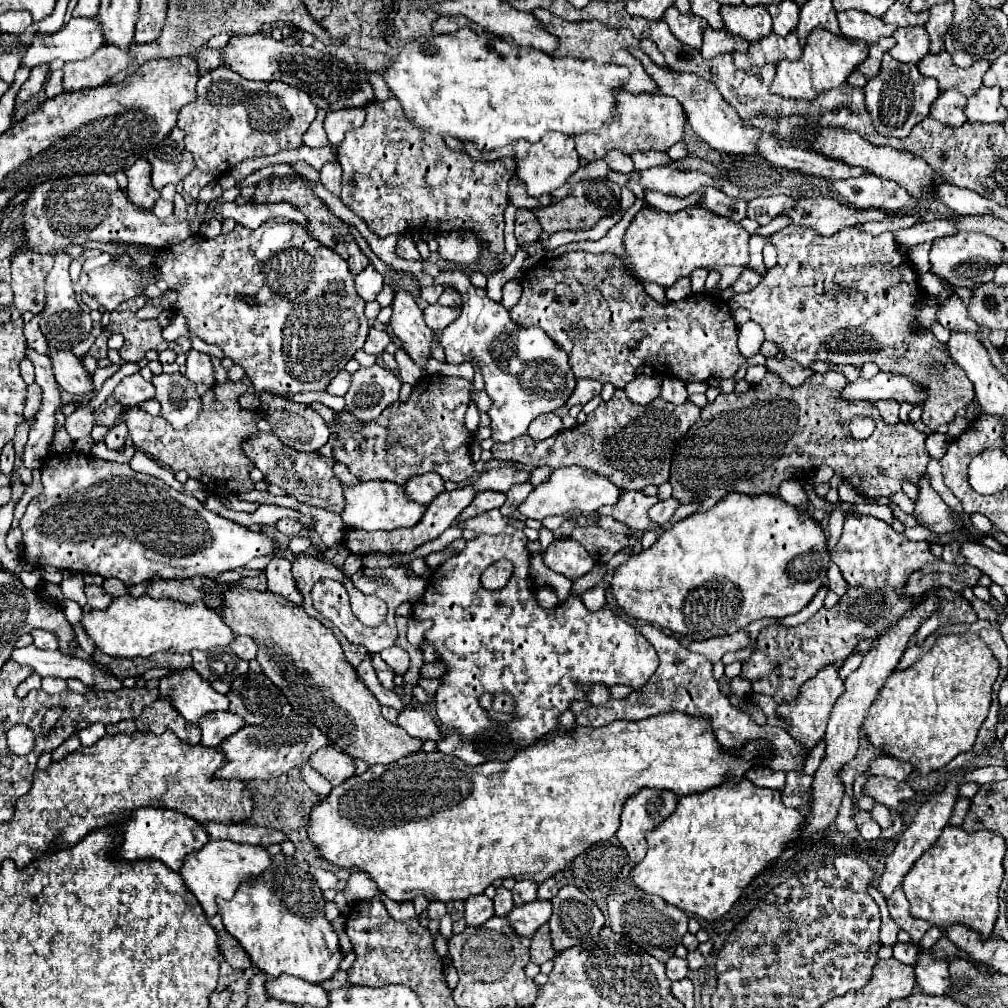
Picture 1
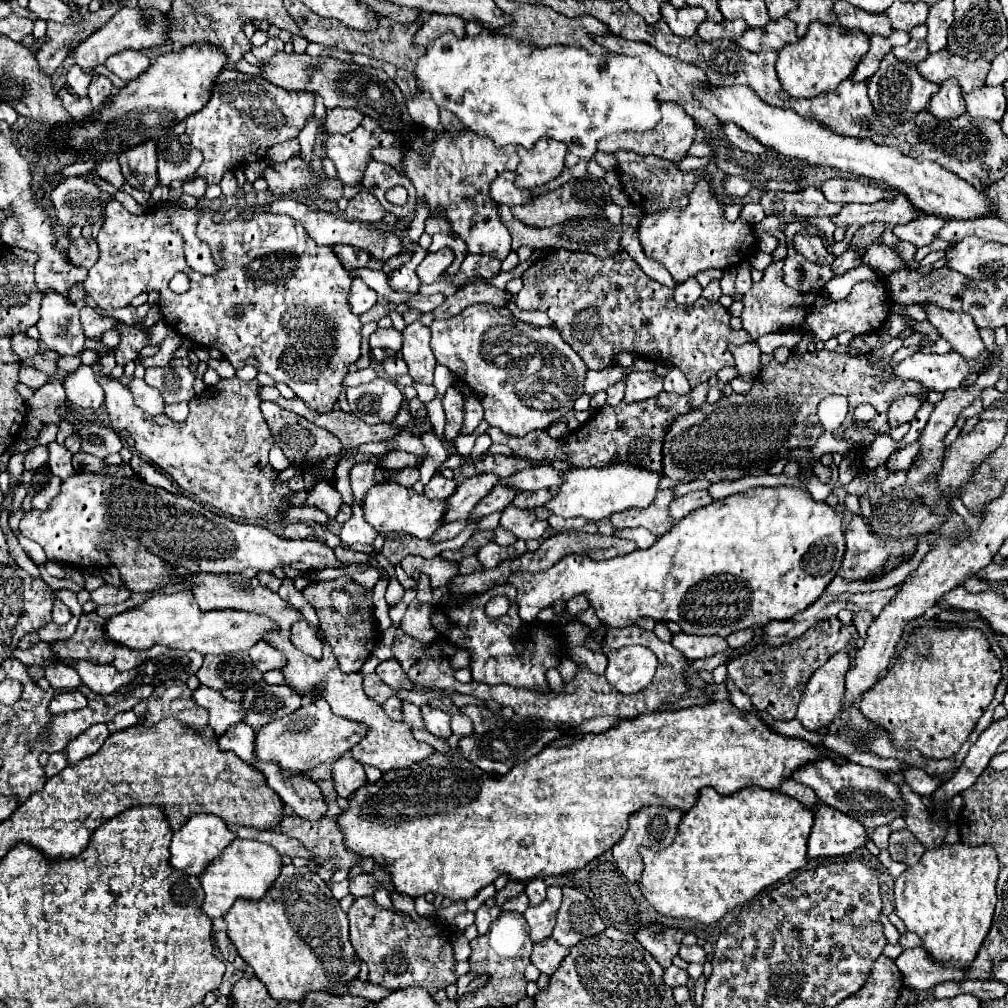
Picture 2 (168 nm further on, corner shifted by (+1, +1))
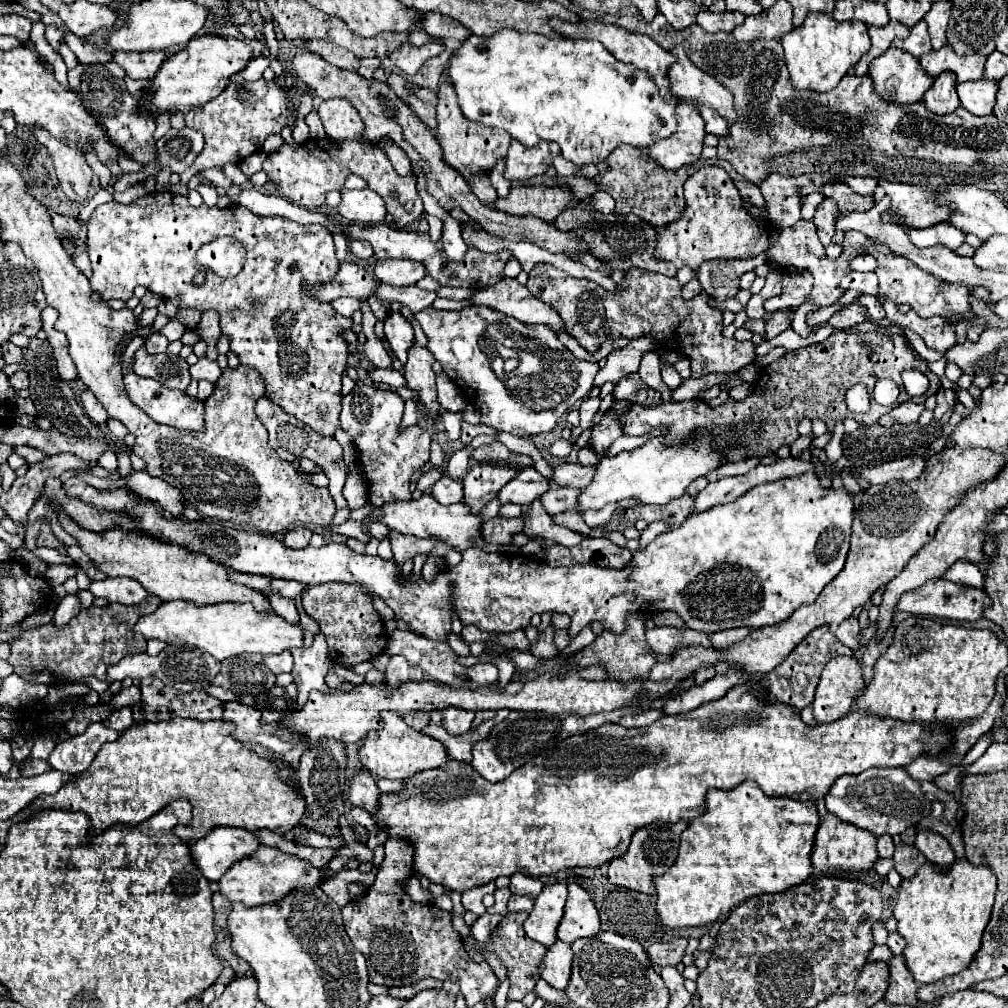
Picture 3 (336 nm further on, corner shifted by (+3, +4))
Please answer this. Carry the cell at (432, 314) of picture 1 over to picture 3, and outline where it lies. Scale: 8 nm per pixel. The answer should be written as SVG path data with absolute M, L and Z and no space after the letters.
M505 278L499 284L477 288L477 292L469 298L477 306L489 306L507 316L513 316L525 324L545 324L555 334L567 332L563 318L553 310L553 306L539 302L525 286L517 280Z

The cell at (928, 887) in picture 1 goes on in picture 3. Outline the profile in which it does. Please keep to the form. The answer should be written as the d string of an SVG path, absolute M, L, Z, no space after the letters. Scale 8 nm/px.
M955 860L947 872L925 864L911 880L901 882L893 916L897 920L897 932L907 942L903 958L915 982L933 984L969 966L981 948L981 936L991 918L995 888L997 882L989 866L973 866L969 860Z

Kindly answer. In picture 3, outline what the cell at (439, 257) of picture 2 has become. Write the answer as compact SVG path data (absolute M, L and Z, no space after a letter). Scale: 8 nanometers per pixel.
M377 260L373 276L381 284L389 286L409 286L425 276L425 266L413 260Z

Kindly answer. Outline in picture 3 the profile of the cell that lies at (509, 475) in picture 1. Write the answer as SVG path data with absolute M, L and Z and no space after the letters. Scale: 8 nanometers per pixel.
M559 464L553 468L551 488L555 486L571 486L571 488L585 488L593 480L593 466L581 464Z

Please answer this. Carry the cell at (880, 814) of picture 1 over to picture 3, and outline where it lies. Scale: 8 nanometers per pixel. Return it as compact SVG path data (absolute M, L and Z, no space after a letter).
M907 844L895 848L893 860L895 860L895 870L901 874L901 878L913 878L913 874L917 874L917 870L927 862L925 856L915 846Z

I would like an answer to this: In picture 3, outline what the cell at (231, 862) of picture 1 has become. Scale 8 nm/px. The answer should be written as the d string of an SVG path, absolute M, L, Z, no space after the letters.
M261 846L257 850L257 854L253 854L249 858L243 858L241 862L231 866L223 874L223 878L219 880L219 890L231 902L243 902L245 906L253 908L253 906L261 906L261 904L279 902L281 898L285 898L285 894L289 894L293 890L319 886L321 878L323 878L321 870L311 866L309 862L305 862L305 860L293 856L293 854L285 854L281 850Z

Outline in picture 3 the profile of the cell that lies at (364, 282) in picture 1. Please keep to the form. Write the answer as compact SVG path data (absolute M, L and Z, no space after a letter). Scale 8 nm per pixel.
M337 298L331 302L333 310L337 310L337 314L345 316L345 318L351 318L355 310L359 310L359 298Z

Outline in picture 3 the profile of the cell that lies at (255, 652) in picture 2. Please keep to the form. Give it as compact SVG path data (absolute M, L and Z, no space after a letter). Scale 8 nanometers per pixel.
M281 652L281 654L275 654L275 656L267 656L265 664L269 666L269 670L273 674L291 672L291 668L293 668L293 656L291 656L291 652Z

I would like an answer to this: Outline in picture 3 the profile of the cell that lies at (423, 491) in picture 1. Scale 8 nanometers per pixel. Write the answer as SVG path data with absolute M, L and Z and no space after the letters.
M443 476L435 486L433 486L433 498L441 504L457 504L463 502L463 486L461 482Z

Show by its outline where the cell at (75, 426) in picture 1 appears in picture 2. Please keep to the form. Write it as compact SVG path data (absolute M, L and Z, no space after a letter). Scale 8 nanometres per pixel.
M39 445L39 447L35 447L35 449L31 449L27 453L27 457L25 457L25 469L37 471L47 461L49 461L49 449L47 449L47 445Z

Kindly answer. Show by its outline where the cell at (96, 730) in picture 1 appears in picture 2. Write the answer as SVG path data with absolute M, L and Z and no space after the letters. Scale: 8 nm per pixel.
M103 723L91 725L91 729L87 729L87 733L81 733L79 737L75 737L75 741L71 741L71 745L67 745L69 763L77 763L77 761L97 753L97 749L103 745L103 741L107 737L109 737L107 725L103 725Z

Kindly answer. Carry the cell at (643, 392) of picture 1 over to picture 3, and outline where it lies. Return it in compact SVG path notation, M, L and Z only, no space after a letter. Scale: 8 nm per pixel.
M629 374L621 378L613 390L615 400L627 400L631 404L639 406L657 406L661 404L661 394L657 390L651 390L643 384L639 374Z

